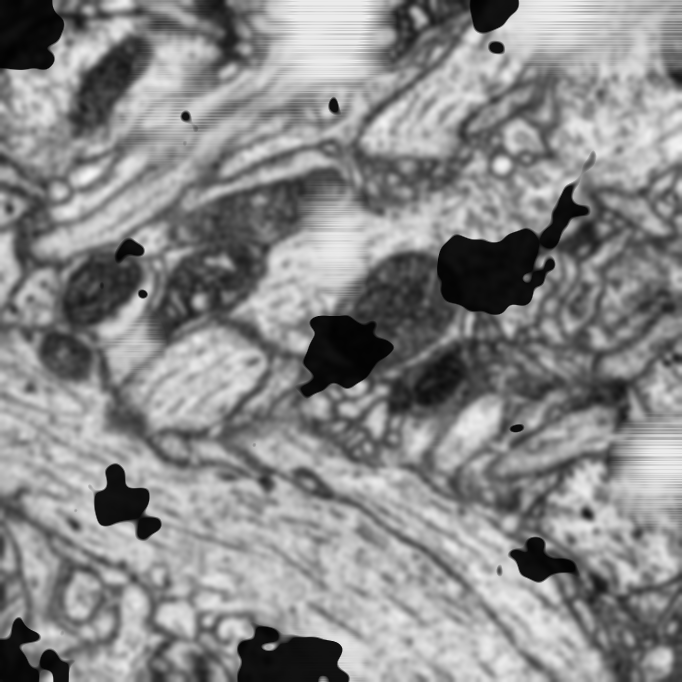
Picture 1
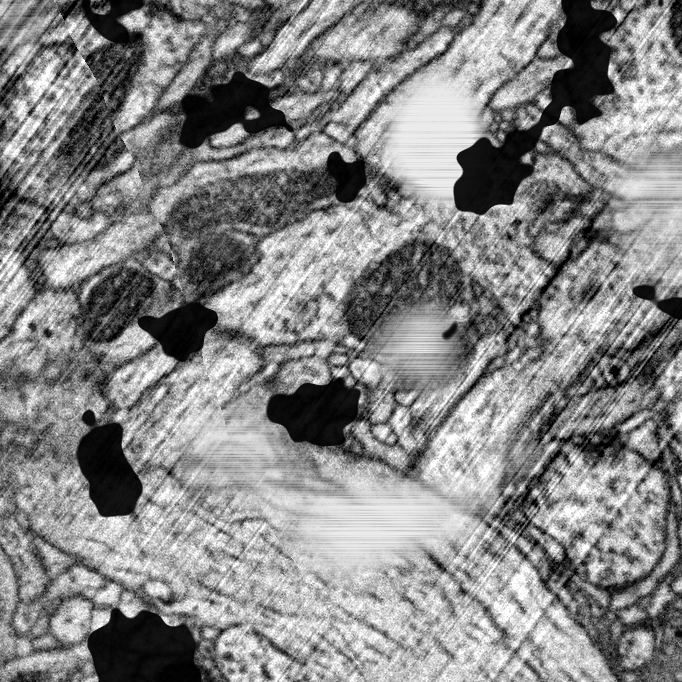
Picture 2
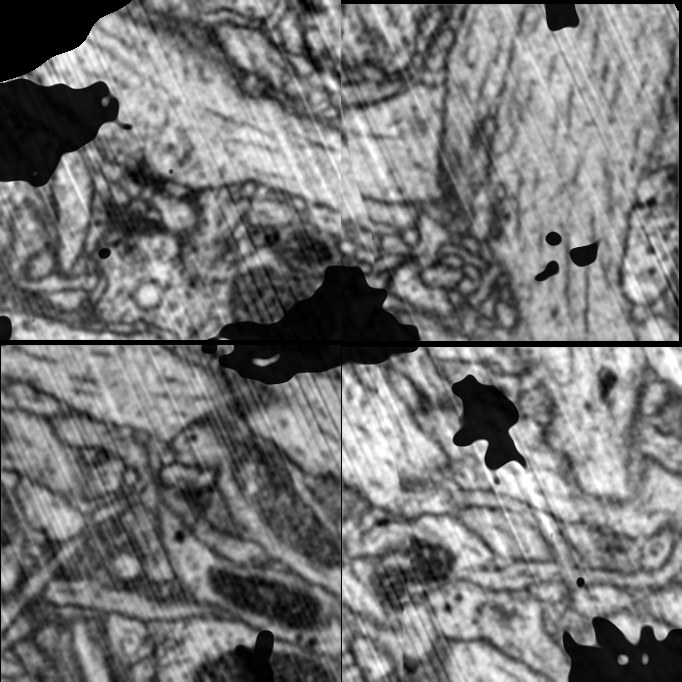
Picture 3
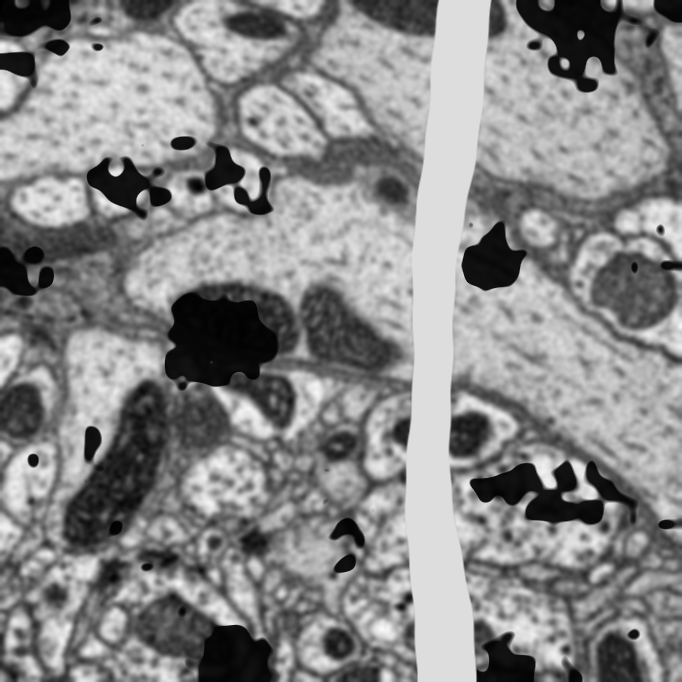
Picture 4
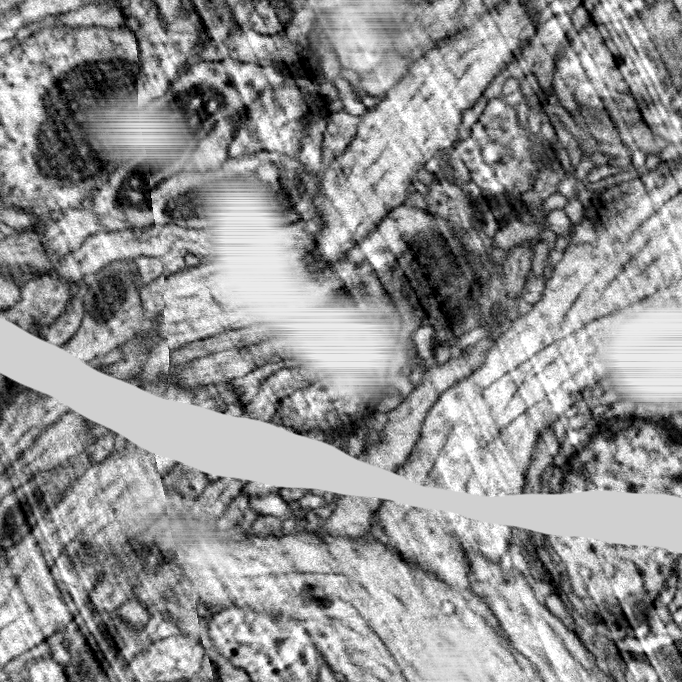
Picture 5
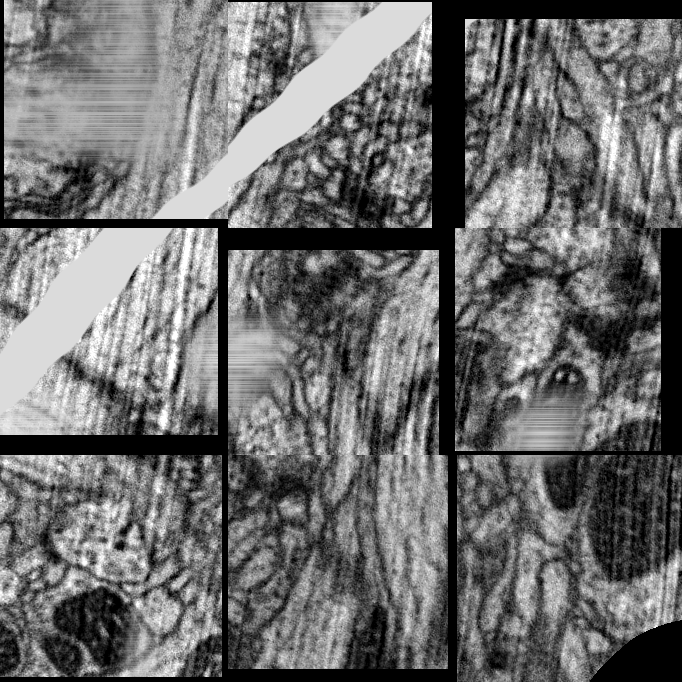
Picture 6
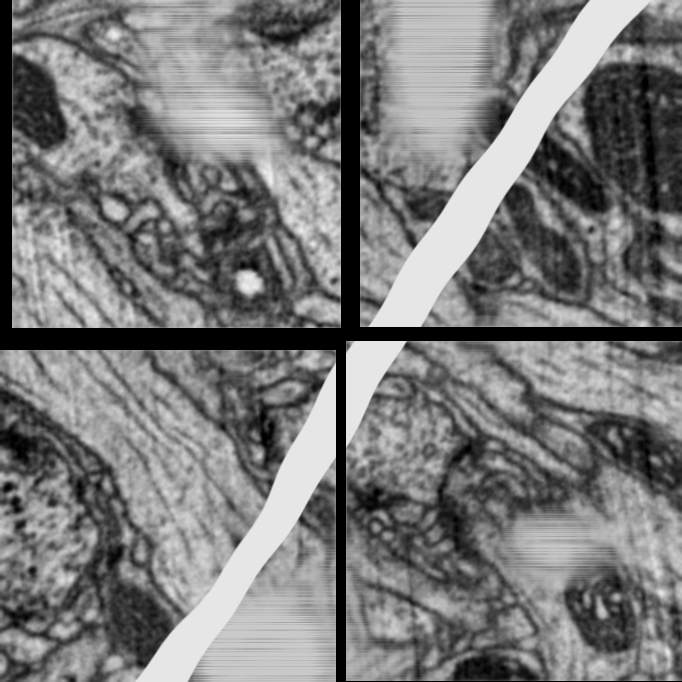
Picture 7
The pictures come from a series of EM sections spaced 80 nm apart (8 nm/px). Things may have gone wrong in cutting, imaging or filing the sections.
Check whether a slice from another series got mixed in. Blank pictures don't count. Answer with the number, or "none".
4

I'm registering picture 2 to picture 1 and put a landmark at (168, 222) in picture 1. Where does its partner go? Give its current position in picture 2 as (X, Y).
(176, 205)

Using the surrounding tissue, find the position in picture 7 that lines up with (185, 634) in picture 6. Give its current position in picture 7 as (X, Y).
(550, 614)

